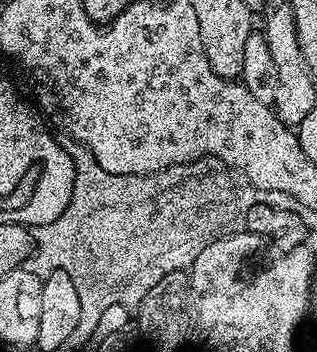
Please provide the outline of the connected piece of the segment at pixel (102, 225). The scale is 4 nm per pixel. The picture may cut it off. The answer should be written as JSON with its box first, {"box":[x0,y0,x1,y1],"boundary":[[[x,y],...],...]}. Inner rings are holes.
{"box":[25,141,260,290],"boundary":[[[72,141],[69,146],[71,159],[75,162],[75,187],[73,188],[73,196],[69,200],[69,204],[65,208],[65,212],[61,212],[61,216],[57,216],[57,220],[53,220],[49,224],[38,227],[33,234],[33,253],[25,263],[25,268],[29,272],[40,276],[46,276],[64,270],[69,272],[69,276],[73,276],[73,284],[77,284],[77,288],[81,290],[91,290],[91,278],[93,278],[93,260],[115,260],[115,258],[141,258],[141,260],[149,260],[149,264],[153,264],[153,274],[151,280],[157,280],[157,276],[164,279],[175,272],[175,266],[183,266],[183,262],[190,262],[200,254],[200,249],[207,247],[212,240],[221,240],[228,238],[234,231],[239,231],[247,224],[249,216],[249,208],[253,208],[253,204],[260,201],[260,190],[250,182],[247,177],[238,170],[234,170],[229,164],[222,162],[220,158],[206,157],[195,158],[192,162],[179,162],[176,166],[165,168],[161,172],[153,172],[152,174],[114,174],[113,172],[105,172],[105,168],[101,168],[101,164],[97,164],[97,160],[87,151],[87,147],[80,142]]]}

